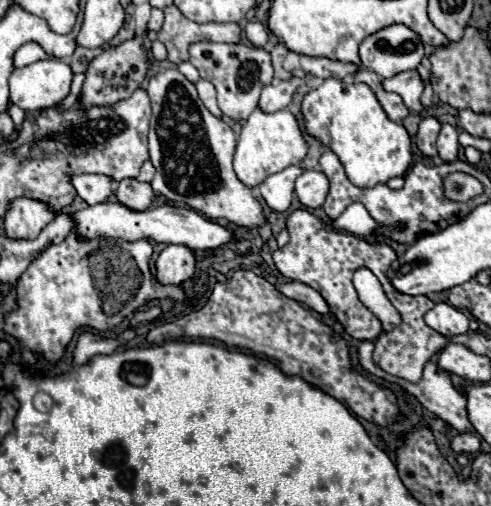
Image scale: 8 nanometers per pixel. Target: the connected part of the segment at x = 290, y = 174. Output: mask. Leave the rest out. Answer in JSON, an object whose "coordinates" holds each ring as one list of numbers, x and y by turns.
{"coordinates":[[288,166,282,172,276,172,272,176,266,178,266,182,260,184,260,192,262,198,266,200,266,204,276,210,276,212,284,212,290,208,292,202,292,194,294,194,294,182,296,178,302,174,304,170,300,166]]}

